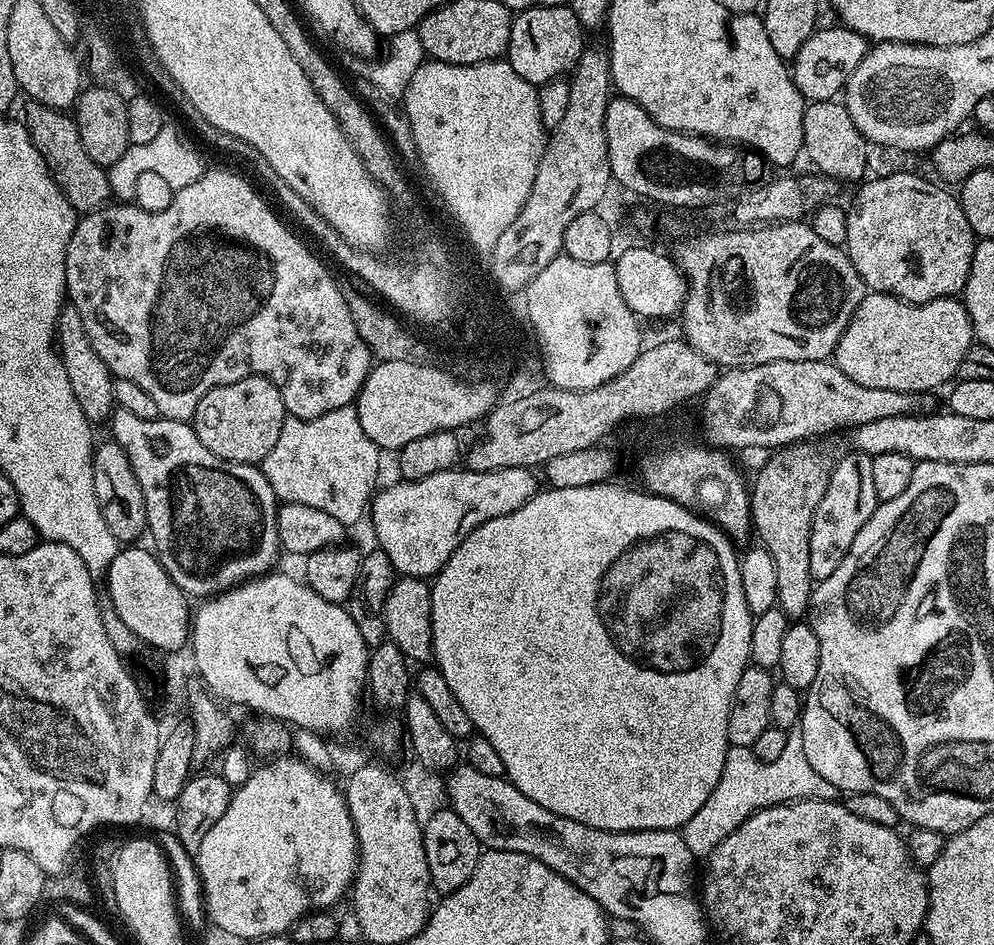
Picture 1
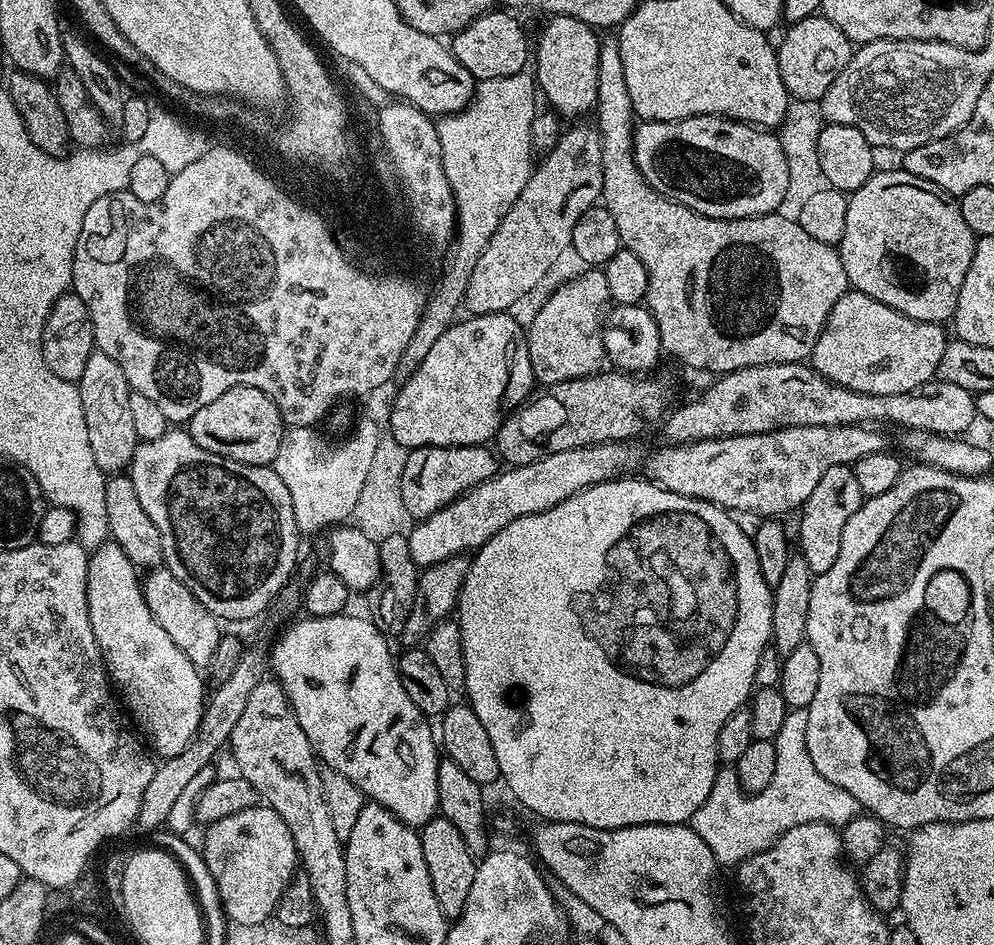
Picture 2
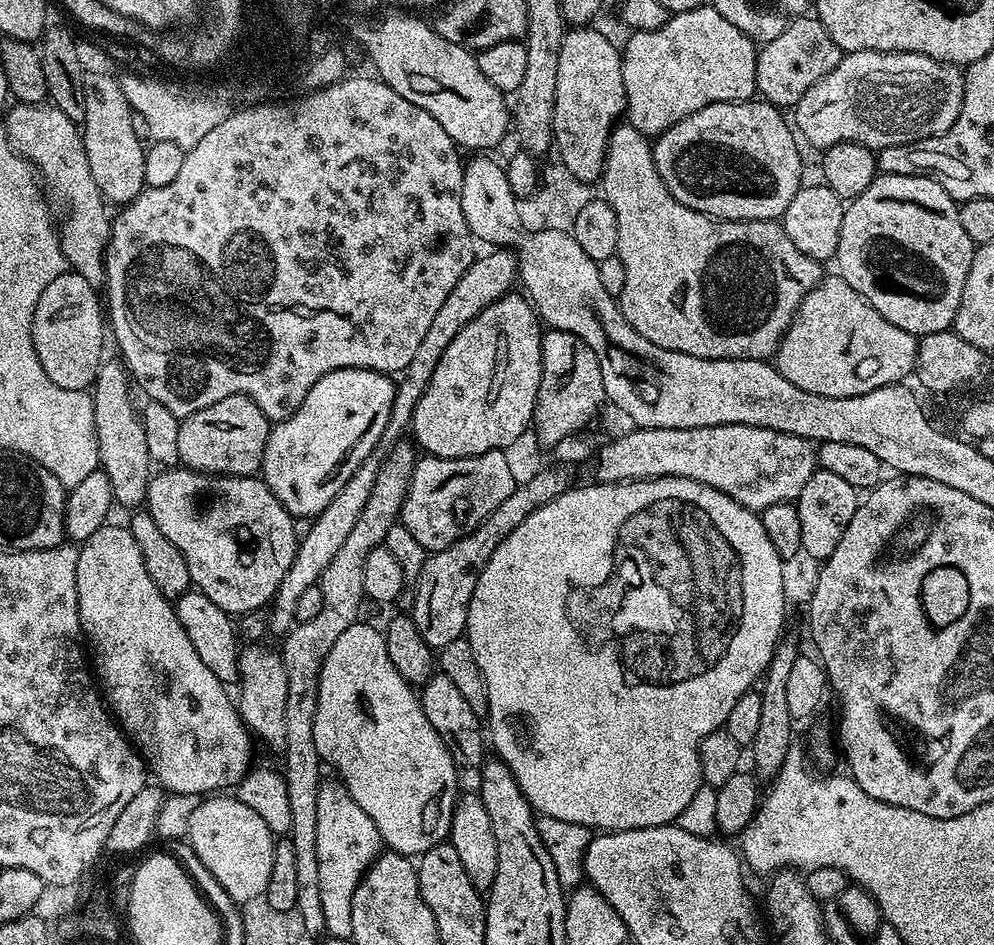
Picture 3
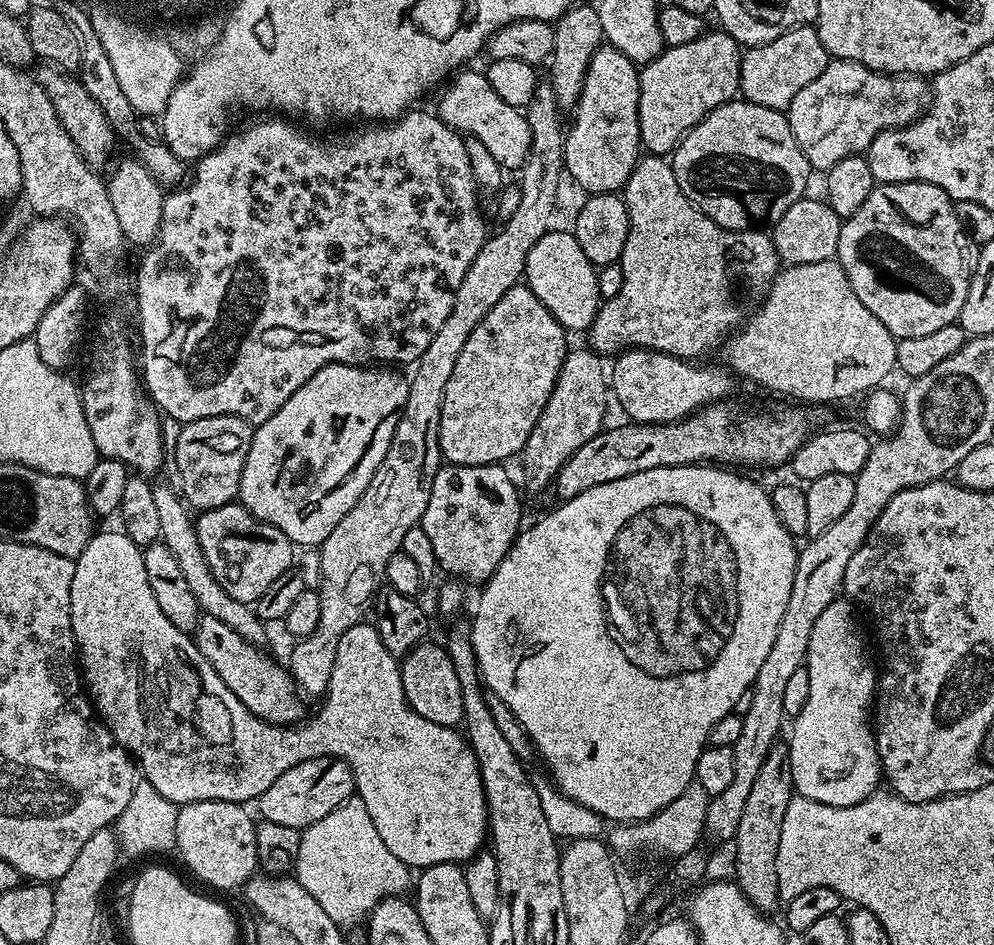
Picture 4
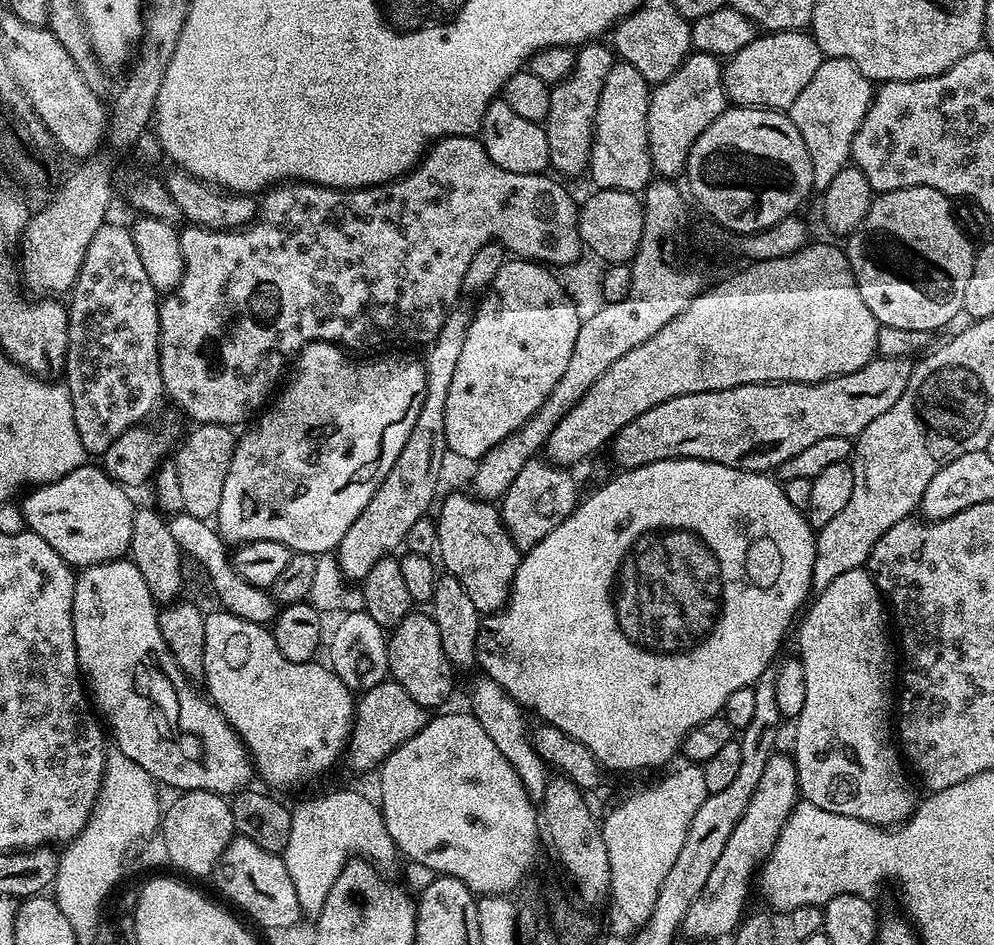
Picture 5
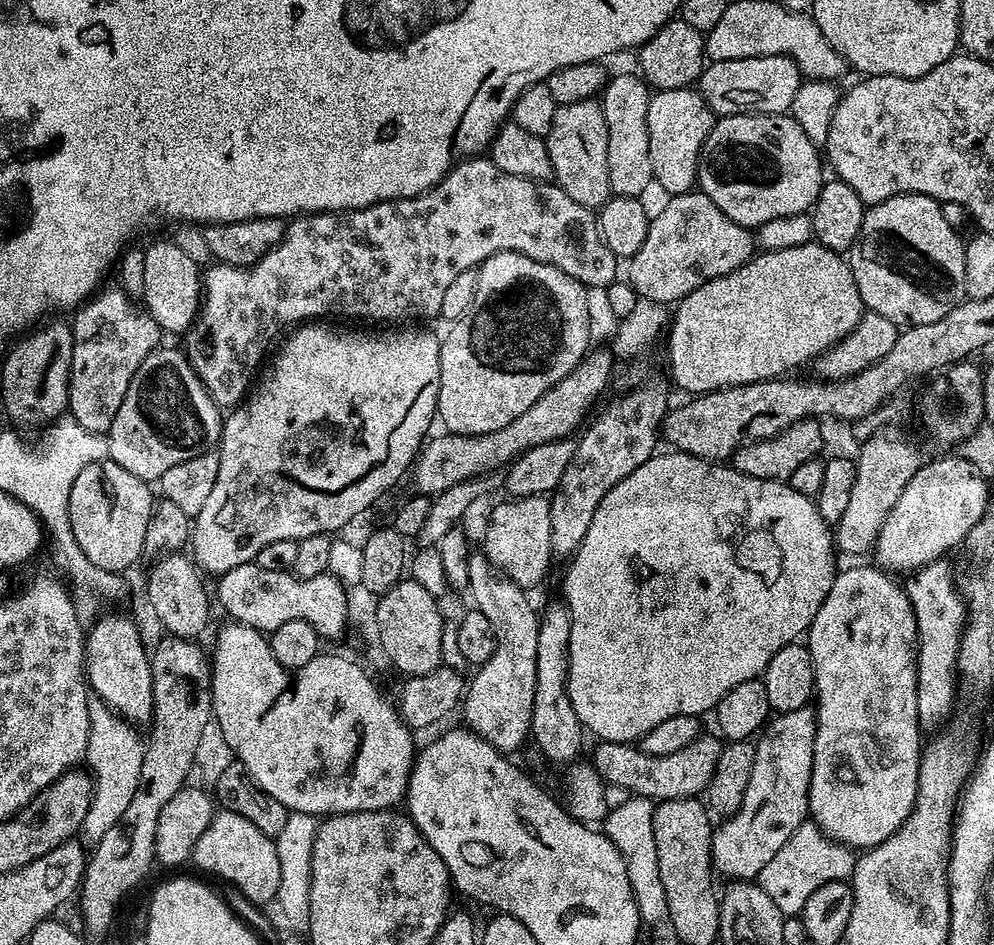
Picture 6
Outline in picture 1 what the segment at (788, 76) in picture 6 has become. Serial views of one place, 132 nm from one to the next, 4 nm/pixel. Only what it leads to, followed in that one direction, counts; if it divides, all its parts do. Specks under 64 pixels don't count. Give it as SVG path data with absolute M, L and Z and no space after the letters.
M843 26L836 28L817 27L806 42L802 42L802 50L791 61L790 71L792 80L804 96L805 101L831 100L843 93L844 85L848 83L850 74L858 70L858 62L867 54L870 47L869 41L862 34Z

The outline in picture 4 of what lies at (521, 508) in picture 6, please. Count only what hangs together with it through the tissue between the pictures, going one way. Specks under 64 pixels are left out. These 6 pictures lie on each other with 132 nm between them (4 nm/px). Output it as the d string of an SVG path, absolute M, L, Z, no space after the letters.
M587 347L569 351L562 362L562 370L558 370L558 378L554 382L554 390L538 418L534 422L534 430L530 430L530 438L526 438L526 446L522 453L524 460L524 480L532 492L540 492L556 479L558 470L590 438L594 438L605 427L604 411L610 404L610 384L606 379L606 364L595 351Z

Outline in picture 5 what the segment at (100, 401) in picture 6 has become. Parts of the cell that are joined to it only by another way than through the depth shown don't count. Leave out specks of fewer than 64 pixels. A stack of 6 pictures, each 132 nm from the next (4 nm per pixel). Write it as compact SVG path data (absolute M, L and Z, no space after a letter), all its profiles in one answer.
M108 220L94 232L69 299L64 378L74 407L74 426L85 453L102 456L126 429L147 421L165 395L160 366L160 296L143 269L127 225Z

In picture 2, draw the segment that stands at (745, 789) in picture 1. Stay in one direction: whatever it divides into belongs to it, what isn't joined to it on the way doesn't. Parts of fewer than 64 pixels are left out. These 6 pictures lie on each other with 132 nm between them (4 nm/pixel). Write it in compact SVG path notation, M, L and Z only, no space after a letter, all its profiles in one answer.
M793 708L789 711L786 722L782 722L782 730L777 734L774 741L778 750L778 766L774 766L774 778L766 786L766 790L761 792L747 793L738 782L735 767L724 766L717 771L714 778L714 786L710 786L710 798L694 810L690 826L710 846L714 854L717 865L735 866L747 858L766 850L776 843L777 838L786 830L790 830L799 824L806 822L818 822L819 824L830 824L833 826L843 826L850 822L858 814L858 805L854 794L846 794L842 786L834 786L834 782L826 782L818 770L814 770L814 762L810 762L810 754L806 750L806 718L807 708Z

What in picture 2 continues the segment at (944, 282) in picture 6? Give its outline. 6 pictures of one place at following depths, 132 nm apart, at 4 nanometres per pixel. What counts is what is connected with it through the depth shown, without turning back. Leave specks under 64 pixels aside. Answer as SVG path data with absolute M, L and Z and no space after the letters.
M897 170L897 172L880 171L873 171L871 178L859 190L848 196L846 234L842 234L842 242L838 246L848 283L855 291L862 294L870 294L870 298L874 298L878 302L898 310L898 314L906 314L906 318L914 318L918 322L943 325L945 322L951 321L956 309L958 290L962 290L962 281L966 279L966 270L970 270L970 262L974 258L978 237L970 230L970 226L966 226L966 218L962 218L962 210L957 197L950 195L944 188L939 188L934 182L930 182L926 178L918 178L914 174L903 170Z

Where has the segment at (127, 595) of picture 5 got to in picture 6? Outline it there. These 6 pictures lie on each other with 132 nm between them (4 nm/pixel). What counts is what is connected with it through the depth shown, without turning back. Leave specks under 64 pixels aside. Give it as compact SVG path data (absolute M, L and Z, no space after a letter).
M102 616L86 632L84 646L86 684L94 693L95 699L111 708L117 716L123 717L133 726L147 725L152 719L152 665L149 663L149 653L140 652L144 648L144 640L140 637L134 621L127 620L124 616Z

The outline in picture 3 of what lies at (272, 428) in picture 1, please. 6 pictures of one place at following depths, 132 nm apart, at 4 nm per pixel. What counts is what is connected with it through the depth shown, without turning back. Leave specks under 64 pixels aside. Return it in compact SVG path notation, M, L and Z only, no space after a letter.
M227 396L214 406L206 406L194 414L183 417L178 430L180 464L195 472L210 472L218 476L256 476L266 450L270 422L249 396Z

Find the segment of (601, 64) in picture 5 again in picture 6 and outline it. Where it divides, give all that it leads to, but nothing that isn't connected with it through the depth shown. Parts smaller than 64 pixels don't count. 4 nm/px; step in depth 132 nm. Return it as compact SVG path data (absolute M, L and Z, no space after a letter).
M599 99L559 105L554 114L554 126L550 126L546 139L554 182L563 192L570 194L578 206L599 210L612 199L614 193L608 169L610 138L606 130L604 106Z

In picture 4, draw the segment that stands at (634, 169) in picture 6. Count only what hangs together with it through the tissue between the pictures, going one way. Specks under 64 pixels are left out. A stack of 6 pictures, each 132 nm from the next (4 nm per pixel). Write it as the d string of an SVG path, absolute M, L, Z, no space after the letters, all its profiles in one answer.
M602 46L590 58L582 94L564 137L565 173L584 191L619 193L642 155L638 126L640 68L622 50Z

